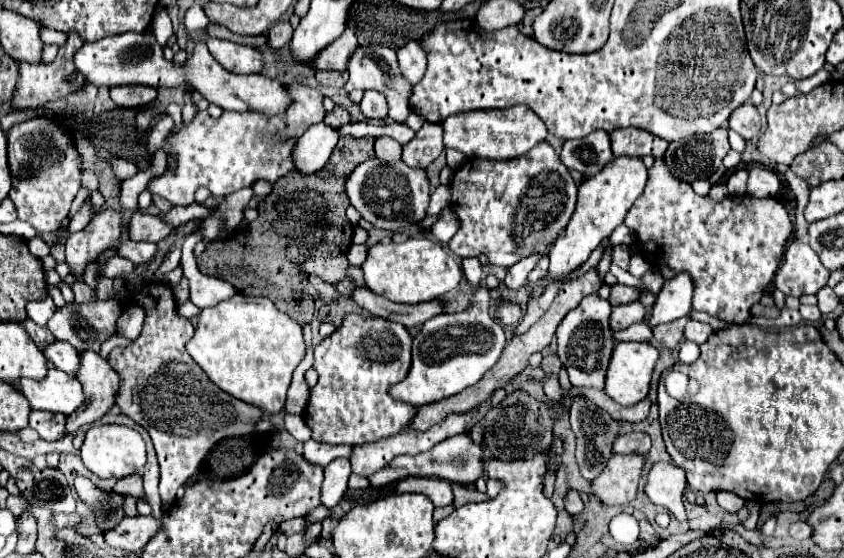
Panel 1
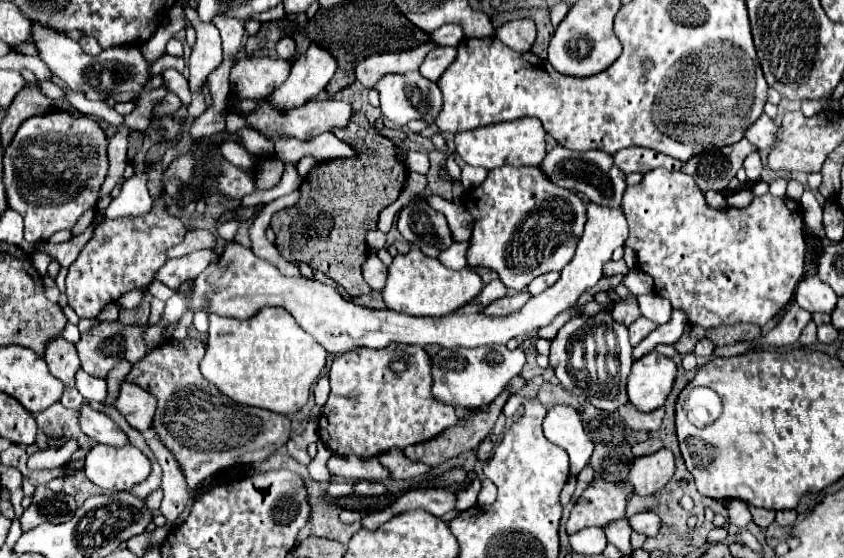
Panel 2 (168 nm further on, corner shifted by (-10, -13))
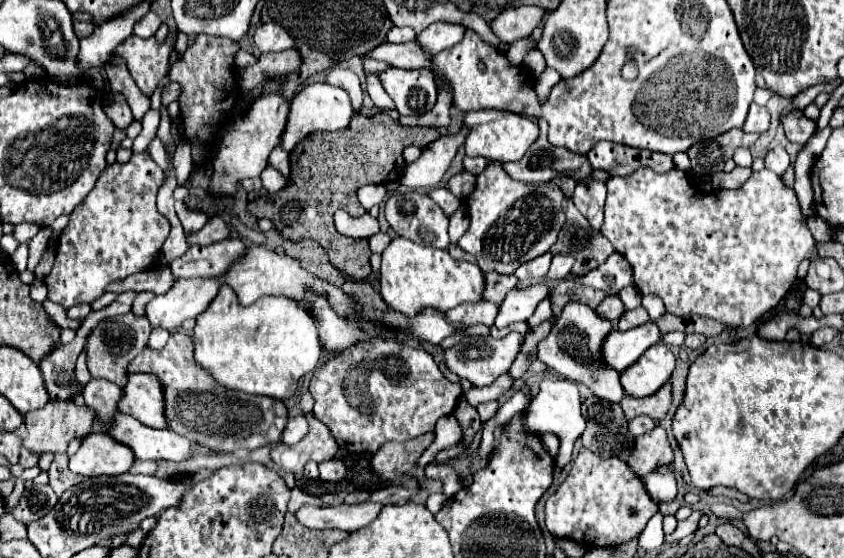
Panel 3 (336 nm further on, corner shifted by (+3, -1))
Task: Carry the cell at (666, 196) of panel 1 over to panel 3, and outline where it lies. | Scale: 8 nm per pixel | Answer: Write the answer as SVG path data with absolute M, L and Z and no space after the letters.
M637 168L635 172L627 176L613 176L607 180L607 202L605 202L605 222L601 228L601 234L615 246L619 254L625 256L625 260L633 266L635 272L635 286L641 294L657 294L663 302L667 312L677 316L703 316L717 322L723 322L727 326L751 326L755 320L759 320L763 314L773 310L781 298L787 294L787 290L793 286L797 278L797 268L803 258L815 258L815 240L809 232L809 228L801 222L801 208L795 196L793 188L787 188L781 178L769 170L753 172L751 178L737 190L715 190L711 194L699 194L687 180L687 172L679 168L671 168L665 174L657 174L651 168Z

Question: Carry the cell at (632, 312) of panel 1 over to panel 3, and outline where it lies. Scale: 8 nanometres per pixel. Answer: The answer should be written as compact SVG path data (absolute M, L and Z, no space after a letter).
M639 306L639 308L635 308L635 310L627 310L621 318L619 318L619 322L617 322L617 330L629 330L629 328L635 328L635 326L641 326L641 324L645 324L649 320L649 314L645 312L645 308L643 306Z

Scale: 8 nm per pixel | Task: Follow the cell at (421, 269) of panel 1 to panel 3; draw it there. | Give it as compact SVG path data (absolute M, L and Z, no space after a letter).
M397 236L385 248L381 258L381 296L389 308L405 316L415 316L421 308L427 306L441 308L441 312L447 312L449 308L455 308L461 302L481 300L481 284L485 284L483 272L477 268L477 264L451 258L447 250L419 246L407 238Z

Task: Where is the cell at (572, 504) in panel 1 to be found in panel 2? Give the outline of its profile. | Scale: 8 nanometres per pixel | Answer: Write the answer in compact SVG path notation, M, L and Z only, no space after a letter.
M594 478L574 504L566 522L566 532L574 534L588 526L604 528L614 520L622 520L632 494L634 488L628 482L606 482Z

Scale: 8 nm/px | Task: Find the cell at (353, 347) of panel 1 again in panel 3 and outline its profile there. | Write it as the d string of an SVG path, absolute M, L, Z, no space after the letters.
M379 336L361 340L337 352L327 362L323 362L315 370L309 390L315 398L313 414L331 430L331 436L337 440L337 444L349 452L371 452L371 454L377 452L389 440L403 442L421 436L425 432L431 432L441 416L453 412L461 396L461 386L449 382L441 374L433 356L427 354L423 348L411 348L397 340L385 340Z

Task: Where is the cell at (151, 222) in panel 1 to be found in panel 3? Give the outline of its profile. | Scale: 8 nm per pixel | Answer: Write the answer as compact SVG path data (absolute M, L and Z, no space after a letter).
M211 218L201 230L197 232L187 232L185 234L187 244L211 244L211 242L219 242L229 238L229 226L221 220L221 218Z

